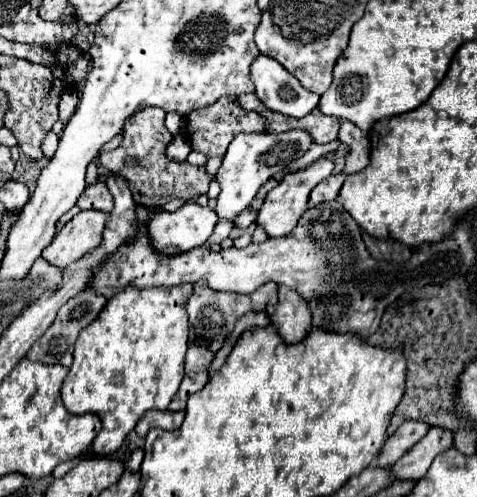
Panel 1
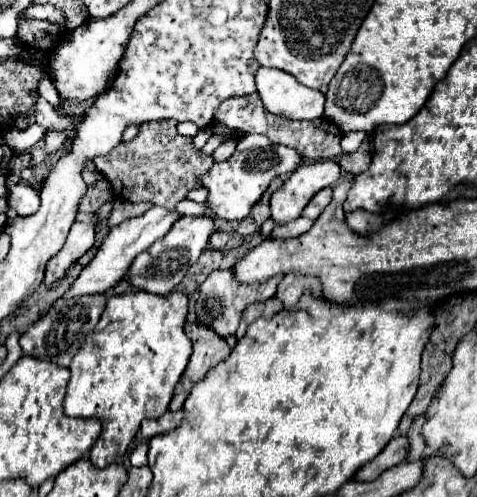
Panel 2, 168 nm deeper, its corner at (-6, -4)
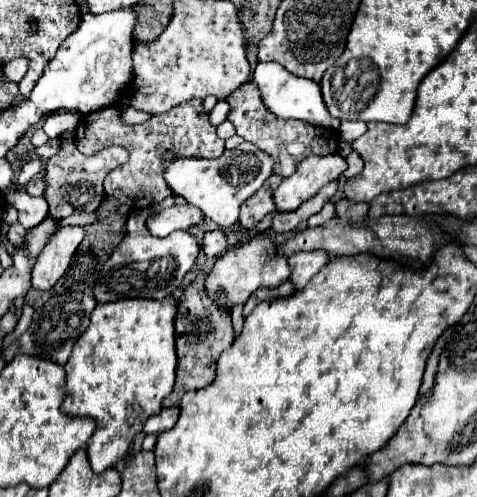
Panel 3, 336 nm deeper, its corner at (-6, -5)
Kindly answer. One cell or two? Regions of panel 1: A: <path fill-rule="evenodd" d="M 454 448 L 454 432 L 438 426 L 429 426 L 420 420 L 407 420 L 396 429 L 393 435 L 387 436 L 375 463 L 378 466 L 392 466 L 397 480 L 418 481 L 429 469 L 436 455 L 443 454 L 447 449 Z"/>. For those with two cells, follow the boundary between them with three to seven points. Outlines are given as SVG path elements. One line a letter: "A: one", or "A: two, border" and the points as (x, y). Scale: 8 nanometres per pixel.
A: two, border (431, 426), (412, 447), (392, 466)

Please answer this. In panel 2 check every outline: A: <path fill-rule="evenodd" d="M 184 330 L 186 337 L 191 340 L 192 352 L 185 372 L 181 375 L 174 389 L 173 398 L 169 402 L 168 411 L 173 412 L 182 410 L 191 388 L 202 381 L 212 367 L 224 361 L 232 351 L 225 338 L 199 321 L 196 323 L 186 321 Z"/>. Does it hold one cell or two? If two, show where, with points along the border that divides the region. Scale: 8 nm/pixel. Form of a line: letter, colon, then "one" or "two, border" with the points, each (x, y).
A: one

